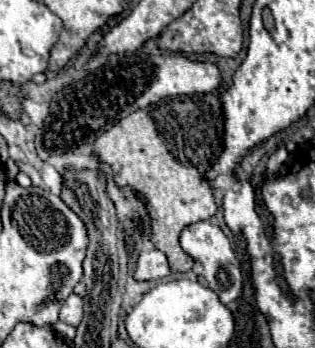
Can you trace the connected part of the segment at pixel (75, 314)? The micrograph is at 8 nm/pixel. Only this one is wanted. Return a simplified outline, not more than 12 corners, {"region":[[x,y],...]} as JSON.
{"region":[[71,294],[61,308],[61,322],[79,326],[83,298]]}

